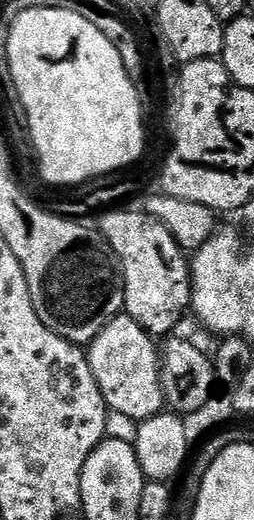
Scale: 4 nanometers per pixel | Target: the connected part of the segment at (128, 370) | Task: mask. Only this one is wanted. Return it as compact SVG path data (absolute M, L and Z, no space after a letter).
M121 315L114 318L87 346L88 366L102 391L109 410L121 413L137 423L150 419L165 408L160 382L161 354L156 353L157 342L134 320Z

